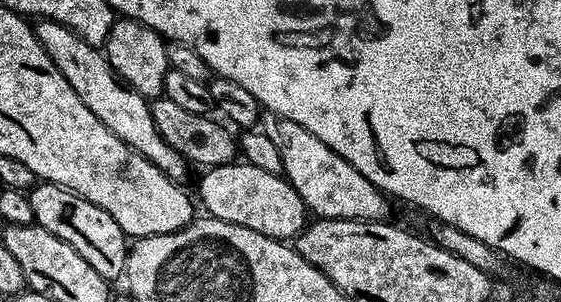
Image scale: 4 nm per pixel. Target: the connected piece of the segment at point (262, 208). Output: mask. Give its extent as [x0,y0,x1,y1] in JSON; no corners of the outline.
[200,163,310,242]

